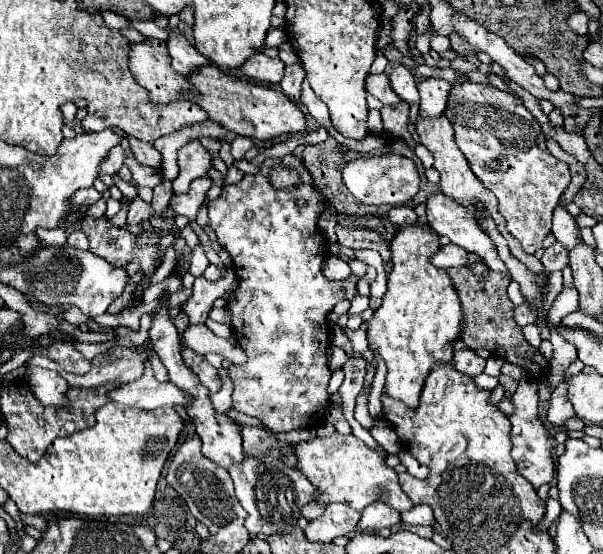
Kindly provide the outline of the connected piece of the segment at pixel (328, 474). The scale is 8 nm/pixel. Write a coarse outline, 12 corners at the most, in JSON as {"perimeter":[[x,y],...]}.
{"perimeter":[[355,435],[295,445],[323,505],[413,509],[385,453]]}

